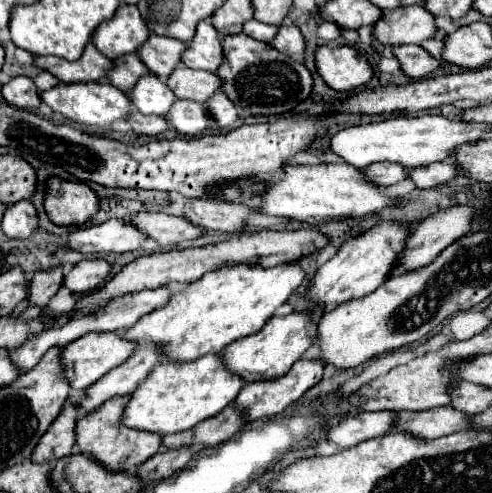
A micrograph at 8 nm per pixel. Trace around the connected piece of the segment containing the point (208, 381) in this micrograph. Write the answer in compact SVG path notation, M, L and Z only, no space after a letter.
M213 354L201 356L191 364L163 362L163 364L157 364L149 372L149 376L135 388L135 392L131 394L131 400L125 404L121 422L127 428L147 430L161 436L183 432L219 414L225 406L229 406L237 398L241 386L243 386L241 378L233 376L225 368L221 358Z

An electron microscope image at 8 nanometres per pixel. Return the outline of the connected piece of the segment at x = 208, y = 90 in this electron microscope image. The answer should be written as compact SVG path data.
M181 66L167 78L167 86L179 100L207 102L217 90L223 88L223 80L207 70L191 70Z

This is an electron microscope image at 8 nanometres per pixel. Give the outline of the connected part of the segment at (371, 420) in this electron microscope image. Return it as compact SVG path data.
M359 412L355 416L345 416L339 424L331 426L327 432L327 440L341 446L351 448L363 440L377 438L391 430L391 422L395 420L395 412Z

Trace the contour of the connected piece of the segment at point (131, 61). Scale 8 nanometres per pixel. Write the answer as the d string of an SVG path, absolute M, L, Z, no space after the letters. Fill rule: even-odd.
M129 54L129 56L119 58L119 64L117 64L117 60L115 60L115 68L109 72L107 80L109 80L115 88L119 88L119 90L123 90L123 92L129 94L129 92L133 90L135 82L137 82L143 74L149 74L149 68L141 62L141 58L139 58L137 54Z

